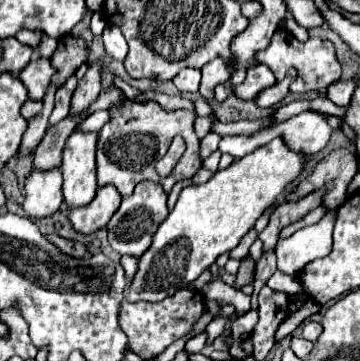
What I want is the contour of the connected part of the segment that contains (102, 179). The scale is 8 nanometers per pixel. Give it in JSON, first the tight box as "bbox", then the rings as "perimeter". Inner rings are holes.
{"bbox":[97,101,201,197],"perimeter":[[[123,101],[117,105],[109,107],[111,121],[105,123],[99,131],[97,139],[97,183],[99,185],[115,185],[117,191],[123,197],[133,195],[133,189],[137,183],[151,179],[159,185],[163,185],[165,193],[171,191],[171,187],[181,181],[181,179],[191,179],[199,167],[201,167],[201,157],[199,157],[199,137],[195,135],[193,121],[195,113],[191,111],[163,111],[159,103],[147,101],[147,103],[135,103],[135,101]],[[175,135],[185,137],[187,149],[177,163],[177,167],[171,171],[167,177],[159,177],[155,171],[157,159],[161,159],[167,153],[167,147]]]}

